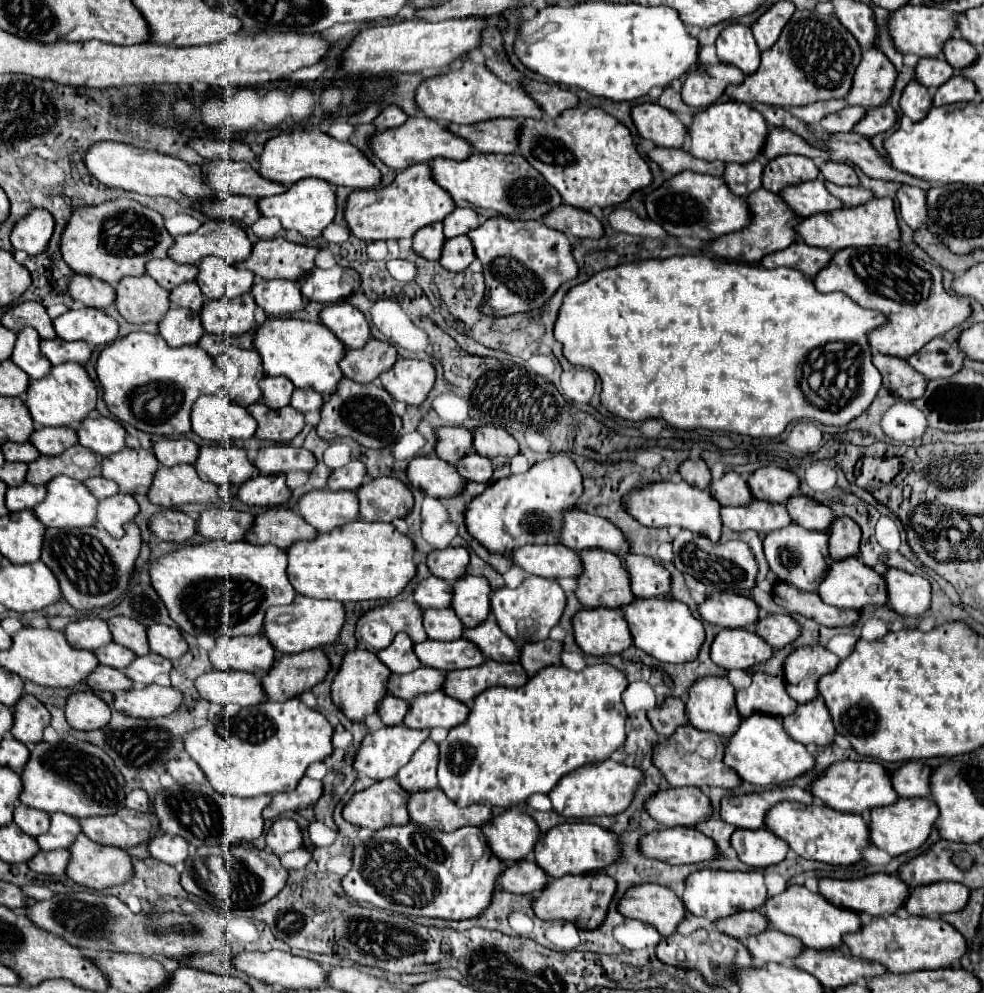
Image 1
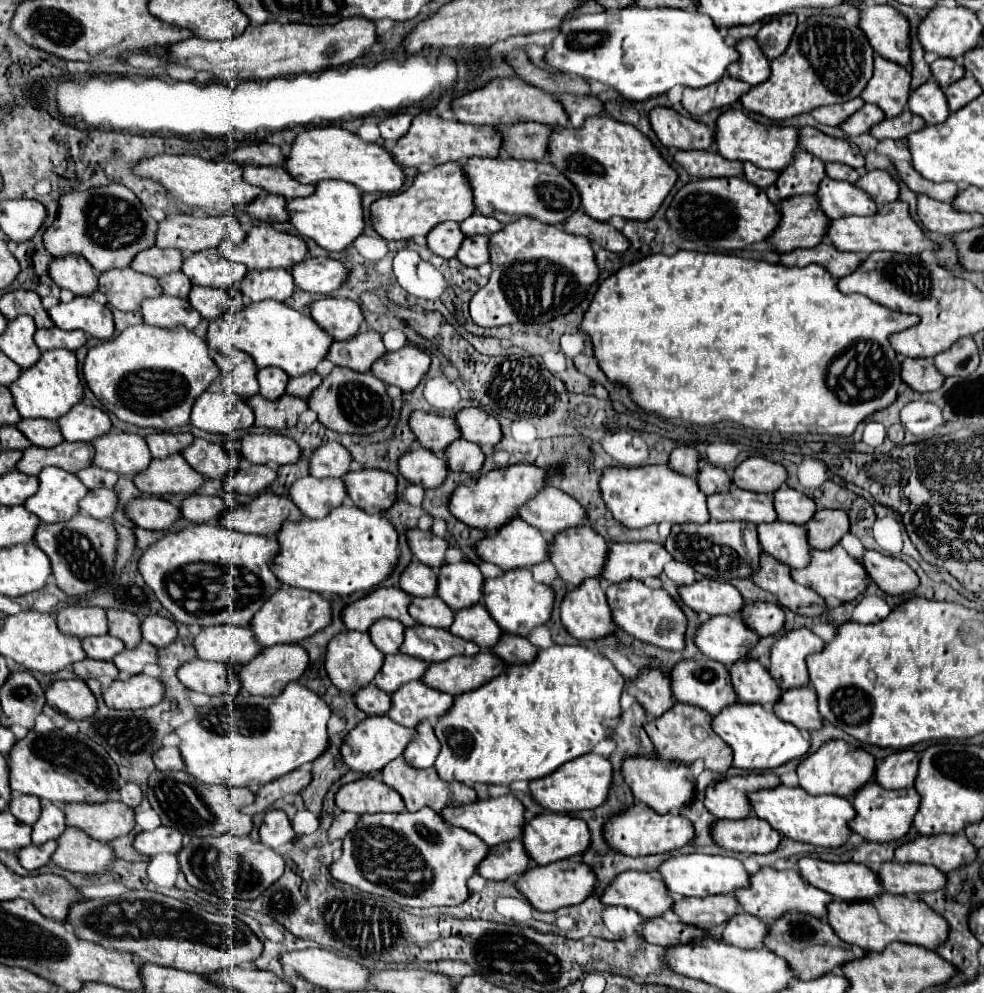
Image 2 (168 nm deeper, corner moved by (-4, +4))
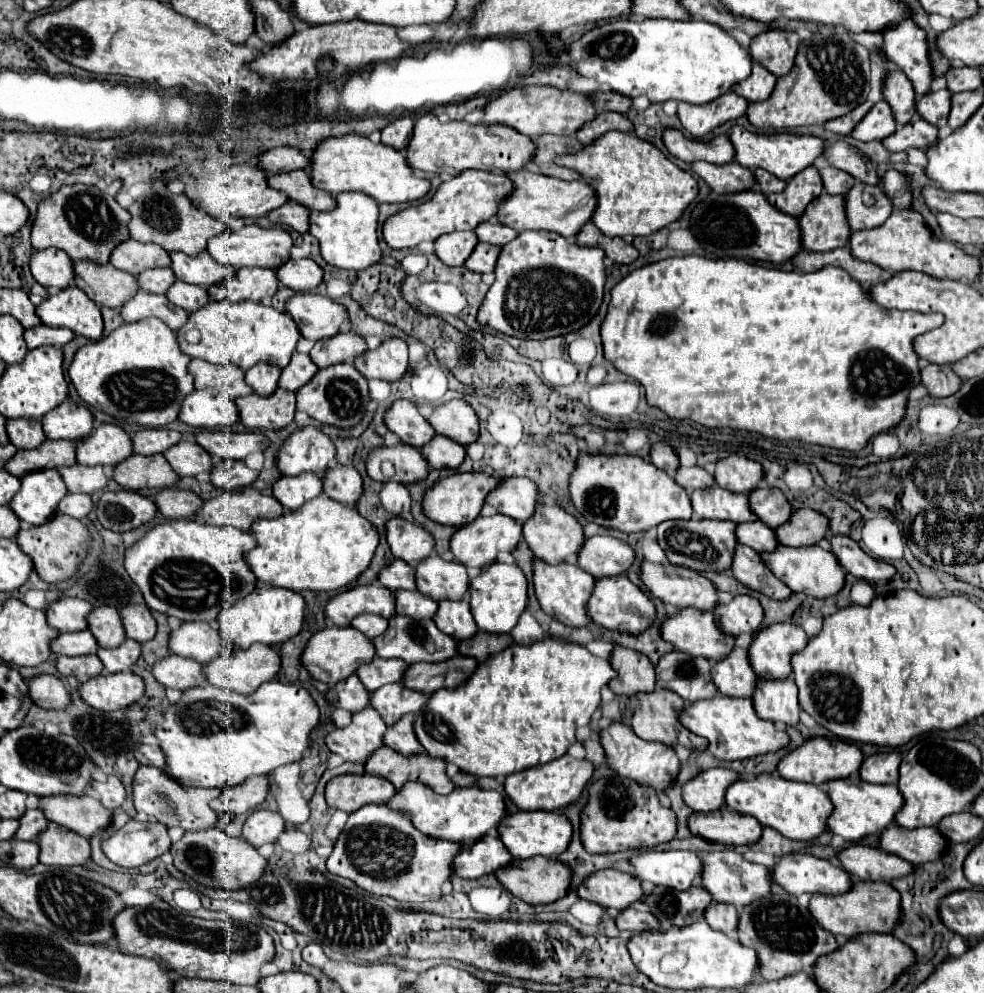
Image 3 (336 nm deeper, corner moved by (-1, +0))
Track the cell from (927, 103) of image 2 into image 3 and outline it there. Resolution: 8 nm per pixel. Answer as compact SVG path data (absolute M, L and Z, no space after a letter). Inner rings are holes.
M948 89L932 91L916 103L916 111L922 115L924 121L936 127L944 127L948 121L948 113L950 113L950 97L952 93Z

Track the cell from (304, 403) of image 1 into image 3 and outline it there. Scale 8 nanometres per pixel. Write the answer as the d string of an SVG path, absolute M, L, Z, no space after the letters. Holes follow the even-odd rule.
M294 351L288 367L282 369L278 387L288 389L288 391L298 391L302 385L306 385L316 375L316 371L318 371L318 367L312 363L310 355Z

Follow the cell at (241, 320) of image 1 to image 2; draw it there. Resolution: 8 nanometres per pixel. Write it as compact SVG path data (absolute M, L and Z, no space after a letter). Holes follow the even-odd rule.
M195 285L189 293L189 303L201 313L203 319L211 321L217 319L217 315L227 313L227 311L235 311L237 305L239 309L245 307L243 303L243 295L237 291L237 301L231 297L231 293L227 289L211 289L211 287L199 287Z

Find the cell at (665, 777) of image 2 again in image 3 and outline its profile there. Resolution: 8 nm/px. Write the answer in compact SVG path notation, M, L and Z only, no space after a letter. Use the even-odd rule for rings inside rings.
M614 721L600 731L600 745L604 747L608 765L620 777L628 777L628 779L634 779L640 785L654 787L658 793L662 793L664 787L672 783L672 775L676 775L678 769L680 769L680 761L678 761L672 747L662 745L658 741L640 739L626 723L620 723L620 721Z

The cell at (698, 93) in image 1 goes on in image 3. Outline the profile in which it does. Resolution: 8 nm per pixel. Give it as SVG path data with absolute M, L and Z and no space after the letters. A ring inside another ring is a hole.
M730 91L728 95L722 95L720 99L706 105L678 103L678 119L688 133L700 139L708 135L712 129L716 129L718 125L742 117L746 109L748 109L748 101L740 99L740 95Z

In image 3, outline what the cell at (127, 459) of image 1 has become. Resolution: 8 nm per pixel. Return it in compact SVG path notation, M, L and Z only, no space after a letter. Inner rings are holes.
M100 423L86 439L76 441L76 459L80 465L116 465L132 455L128 433L114 423Z

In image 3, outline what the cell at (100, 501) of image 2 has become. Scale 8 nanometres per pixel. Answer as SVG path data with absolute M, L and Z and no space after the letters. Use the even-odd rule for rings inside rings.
M68 493L58 507L60 513L66 513L74 519L84 519L92 511L92 499L86 493Z

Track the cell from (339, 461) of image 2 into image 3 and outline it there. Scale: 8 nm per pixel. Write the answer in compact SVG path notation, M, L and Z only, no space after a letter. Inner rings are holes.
M300 427L276 451L276 469L282 475L298 475L302 471L322 475L334 459L336 447L328 435L314 427Z

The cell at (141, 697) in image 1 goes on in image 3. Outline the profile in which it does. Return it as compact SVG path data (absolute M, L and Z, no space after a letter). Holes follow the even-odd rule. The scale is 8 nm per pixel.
M130 671L102 673L100 677L80 683L78 693L88 705L100 711L116 711L132 705L144 695L144 681Z

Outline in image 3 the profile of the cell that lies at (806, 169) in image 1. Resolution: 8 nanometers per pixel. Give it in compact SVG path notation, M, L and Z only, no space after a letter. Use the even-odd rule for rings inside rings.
M808 167L798 175L794 175L782 193L770 195L768 201L786 215L800 217L808 207L808 203L814 201L820 193L822 193L822 177L816 167Z

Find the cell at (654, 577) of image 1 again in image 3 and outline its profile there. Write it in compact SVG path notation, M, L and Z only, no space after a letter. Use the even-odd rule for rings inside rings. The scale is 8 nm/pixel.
M594 535L588 537L578 553L578 567L592 577L612 577L626 573L634 563L634 551L620 539Z

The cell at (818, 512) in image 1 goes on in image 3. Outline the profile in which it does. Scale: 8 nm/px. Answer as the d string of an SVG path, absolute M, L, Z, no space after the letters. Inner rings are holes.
M760 485L748 493L748 501L750 501L752 513L772 529L784 523L792 515L790 503L782 495L782 491L776 487Z

